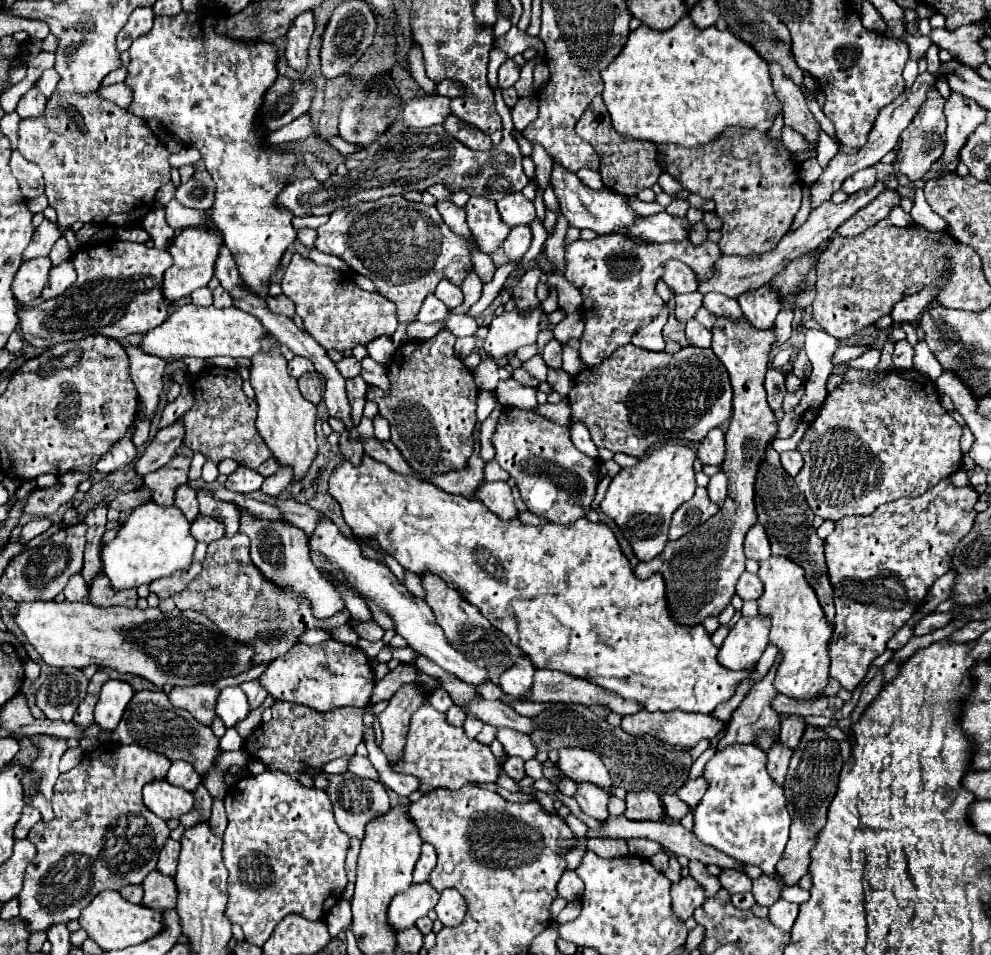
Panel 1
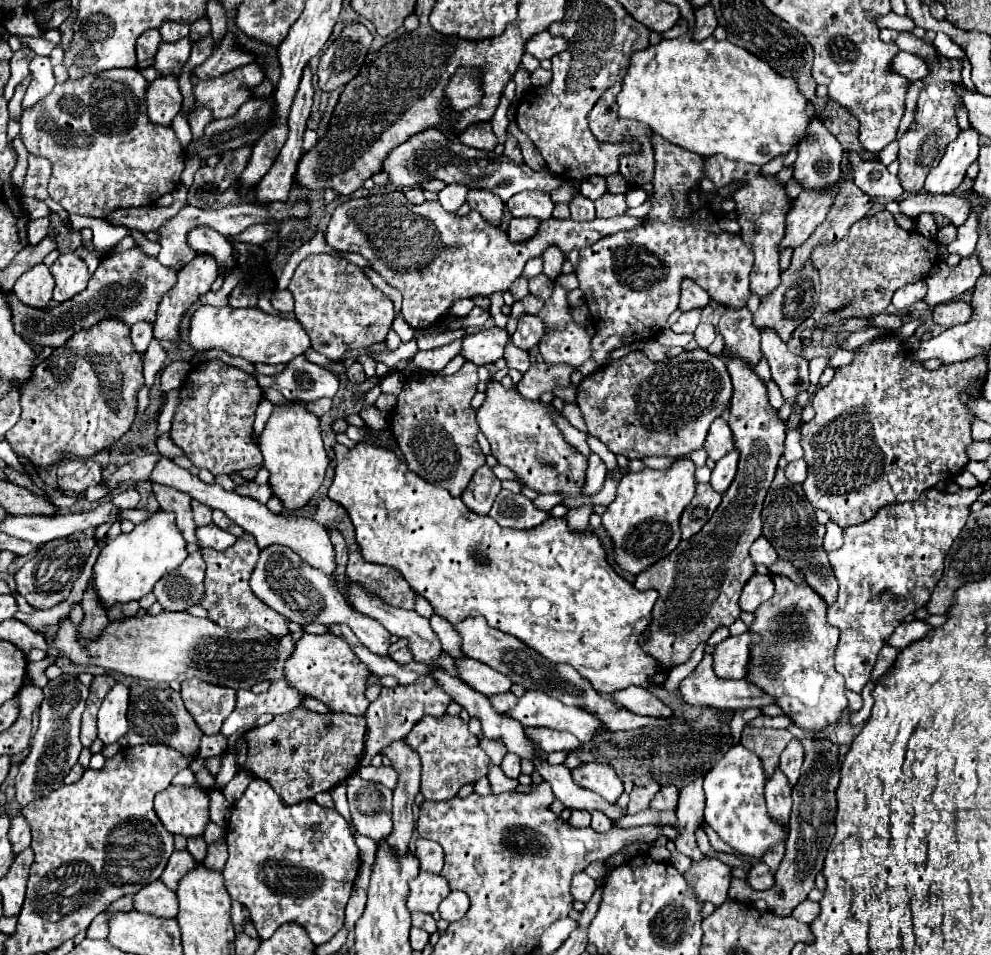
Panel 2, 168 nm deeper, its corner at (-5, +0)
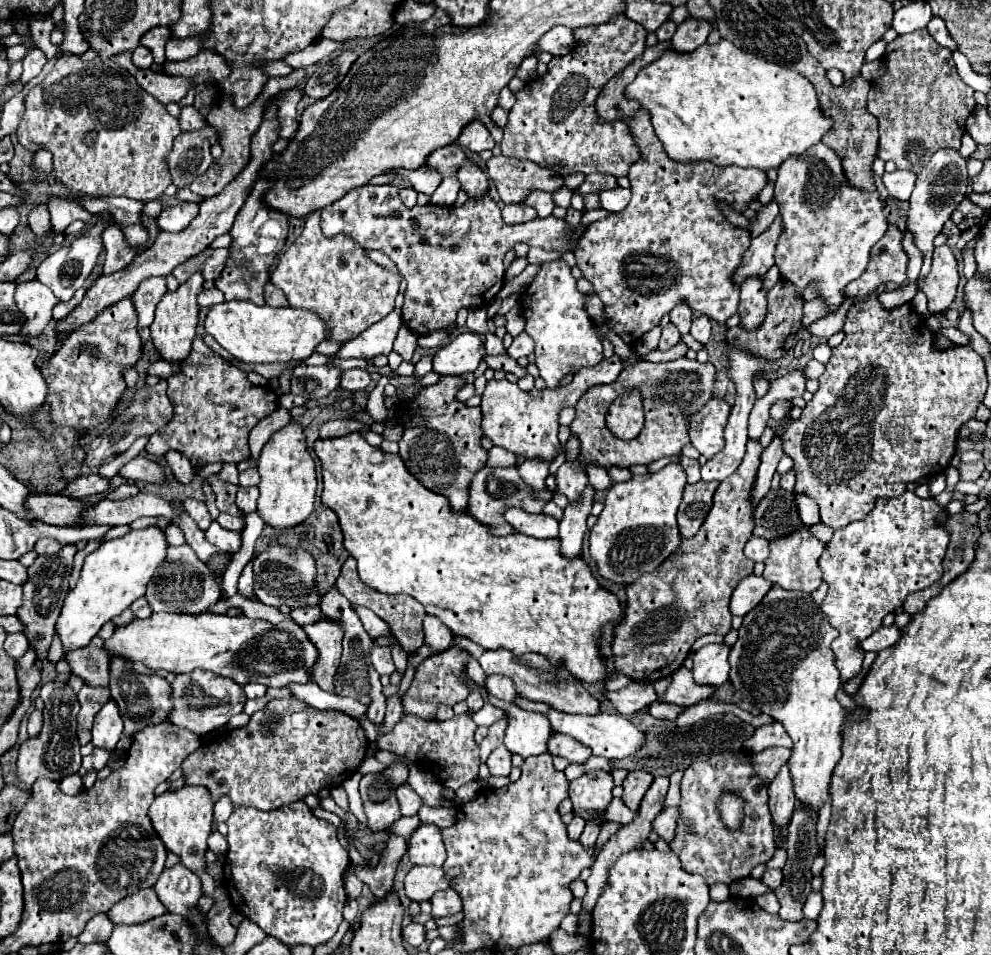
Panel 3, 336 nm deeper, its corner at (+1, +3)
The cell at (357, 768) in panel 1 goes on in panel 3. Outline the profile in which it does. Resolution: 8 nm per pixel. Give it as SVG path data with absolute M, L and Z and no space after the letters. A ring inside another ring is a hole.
M408 784L398 788L398 802L400 802L402 816L414 816L422 806L422 798Z

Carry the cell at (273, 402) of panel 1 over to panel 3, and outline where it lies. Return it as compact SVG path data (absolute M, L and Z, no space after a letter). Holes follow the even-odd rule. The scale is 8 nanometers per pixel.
M290 422L270 438L270 442L260 452L258 472L260 472L258 484L260 496L256 510L264 524L272 526L276 532L284 532L288 528L304 524L314 510L316 470L314 460L306 450L306 436L300 424Z

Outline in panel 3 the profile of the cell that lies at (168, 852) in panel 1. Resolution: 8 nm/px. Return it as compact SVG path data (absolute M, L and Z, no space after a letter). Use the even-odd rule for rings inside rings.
M182 864L174 868L166 868L154 886L158 900L164 908L172 914L188 916L190 910L196 906L198 898L202 896L198 876L186 870Z

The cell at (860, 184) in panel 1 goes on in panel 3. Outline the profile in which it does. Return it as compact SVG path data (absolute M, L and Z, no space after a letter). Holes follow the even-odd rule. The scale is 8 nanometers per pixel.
M894 170L894 172L886 172L882 176L884 186L888 188L890 196L896 200L908 200L916 182L916 176L910 170Z

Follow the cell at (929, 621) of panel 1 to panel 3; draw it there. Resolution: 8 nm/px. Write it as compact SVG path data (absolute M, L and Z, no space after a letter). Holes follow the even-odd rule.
M896 626L878 628L872 636L868 636L866 640L860 642L860 650L864 650L864 652L880 652L880 650L896 644L898 638L900 638L900 630Z

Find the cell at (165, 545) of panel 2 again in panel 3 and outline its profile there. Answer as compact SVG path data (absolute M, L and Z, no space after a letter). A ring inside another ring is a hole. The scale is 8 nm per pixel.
M150 526L144 530L132 530L116 540L106 540L98 550L86 556L80 578L68 592L56 622L56 632L60 636L64 654L86 648L106 622L120 616L136 598L144 596L146 584L150 582L154 570L166 560L166 548L168 542L164 532Z

